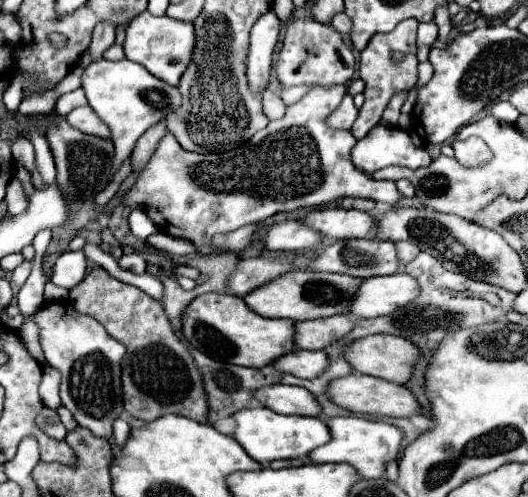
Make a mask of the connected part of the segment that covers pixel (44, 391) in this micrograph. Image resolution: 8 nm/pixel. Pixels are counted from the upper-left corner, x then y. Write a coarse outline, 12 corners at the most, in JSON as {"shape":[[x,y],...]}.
{"shape":[[43,369],[39,395],[45,407],[59,407],[59,371]]}

